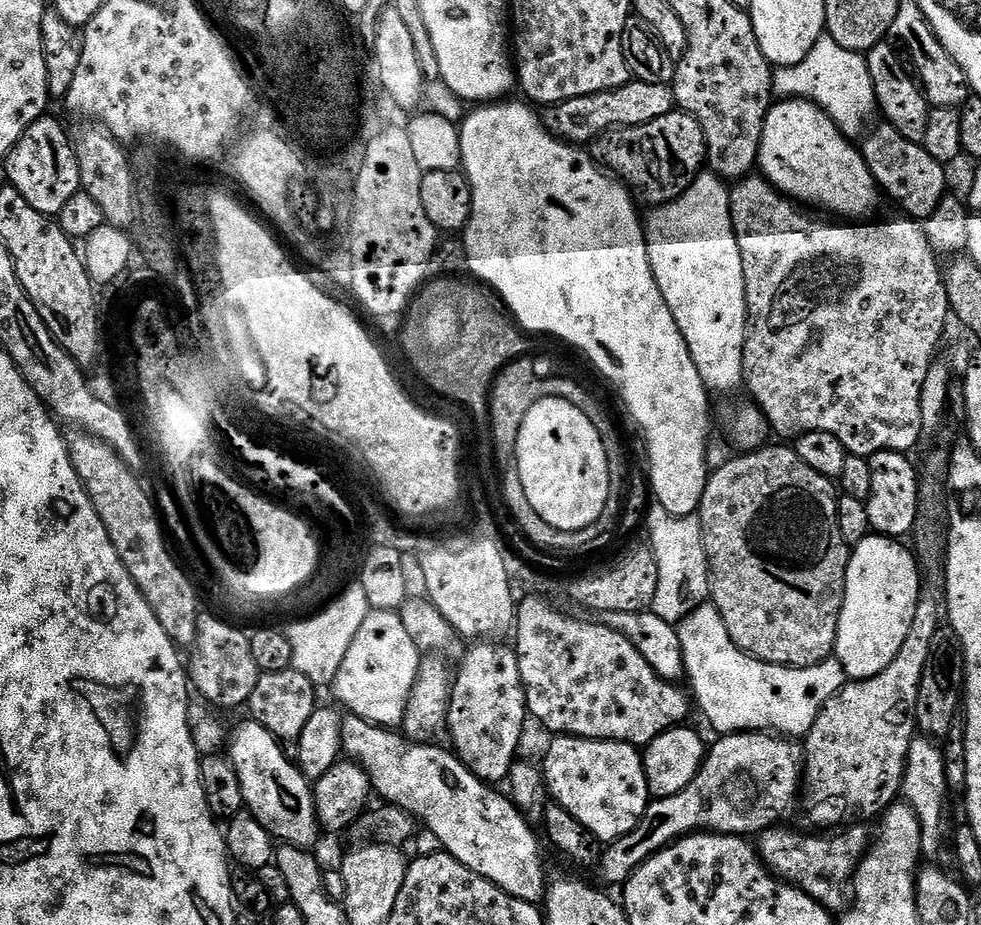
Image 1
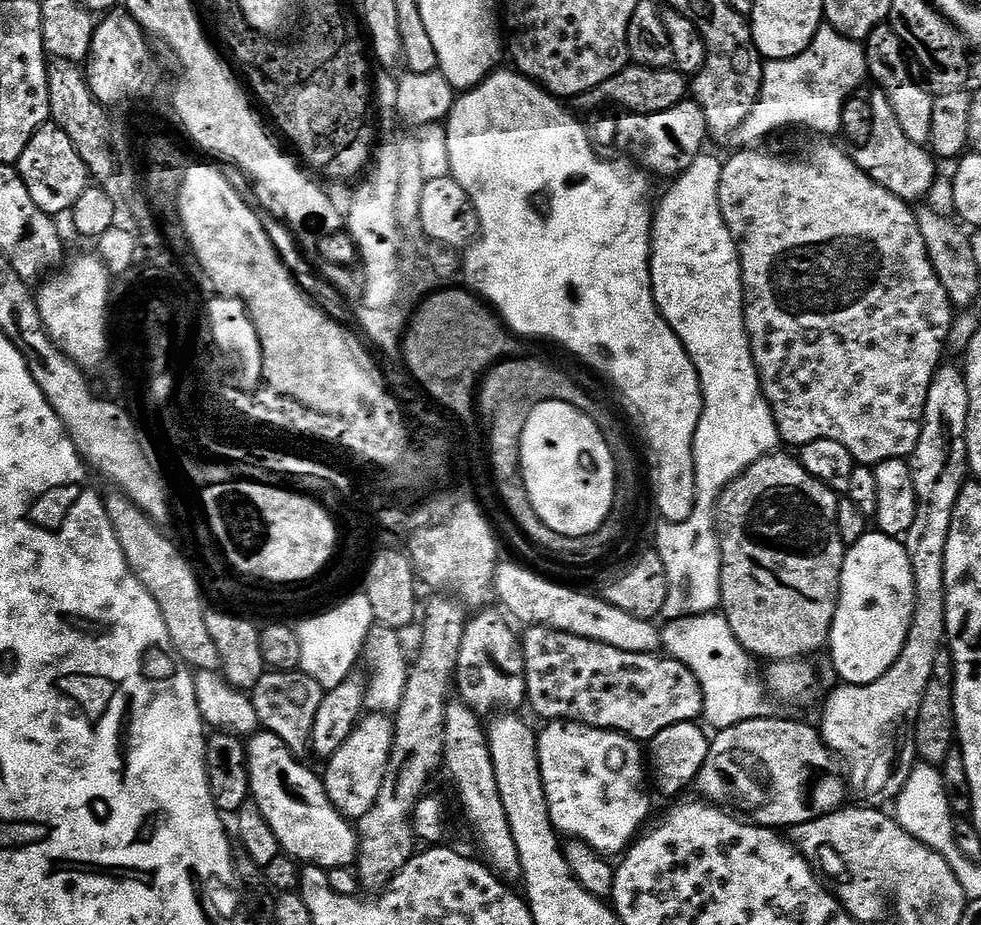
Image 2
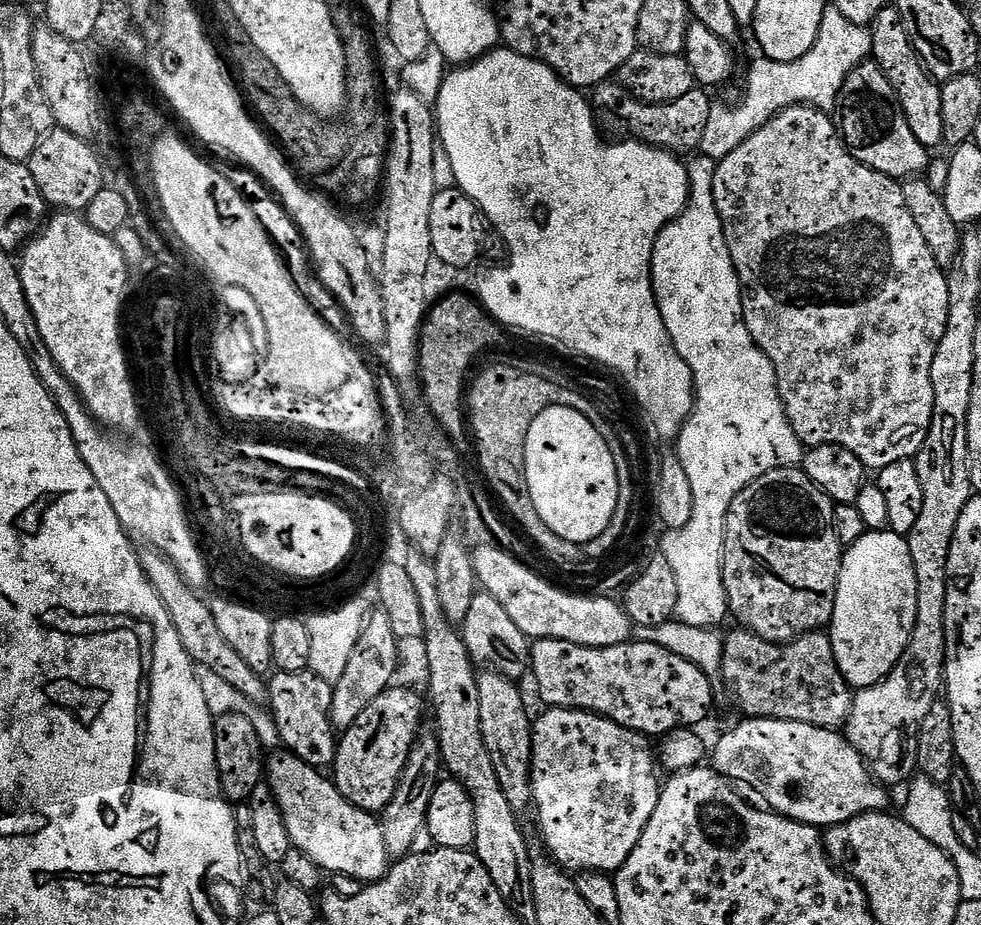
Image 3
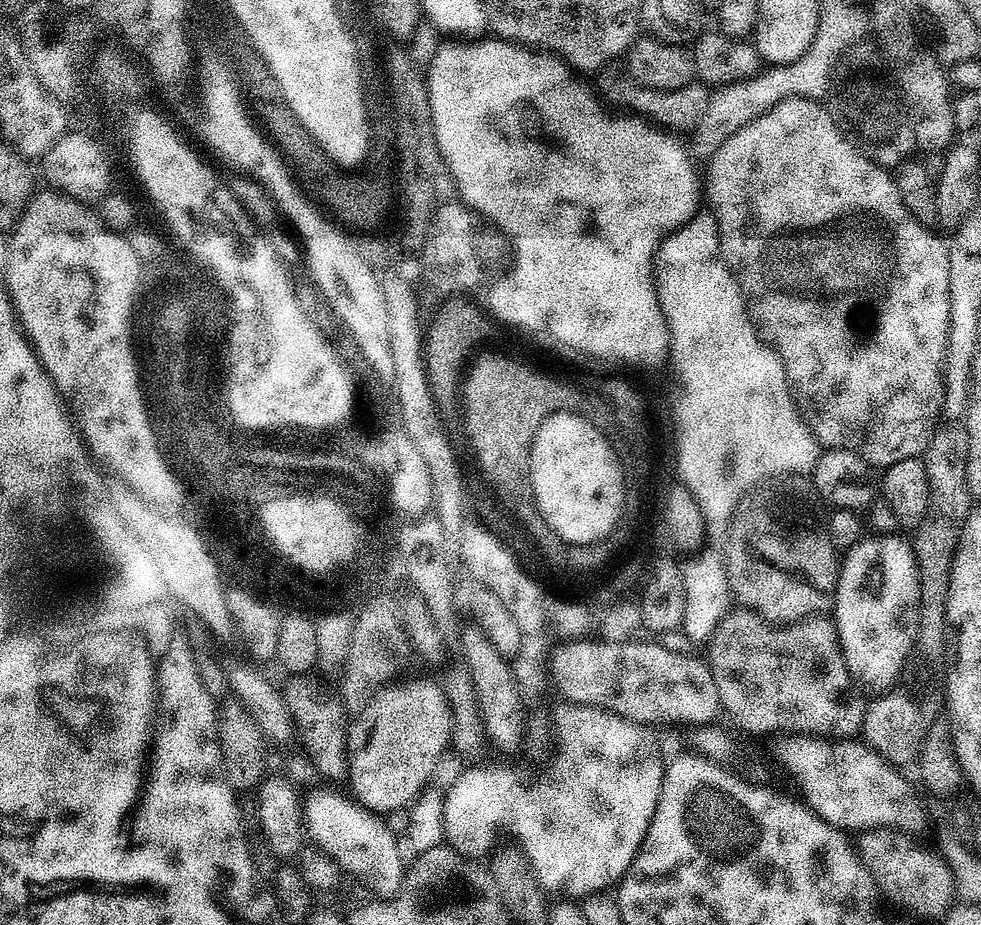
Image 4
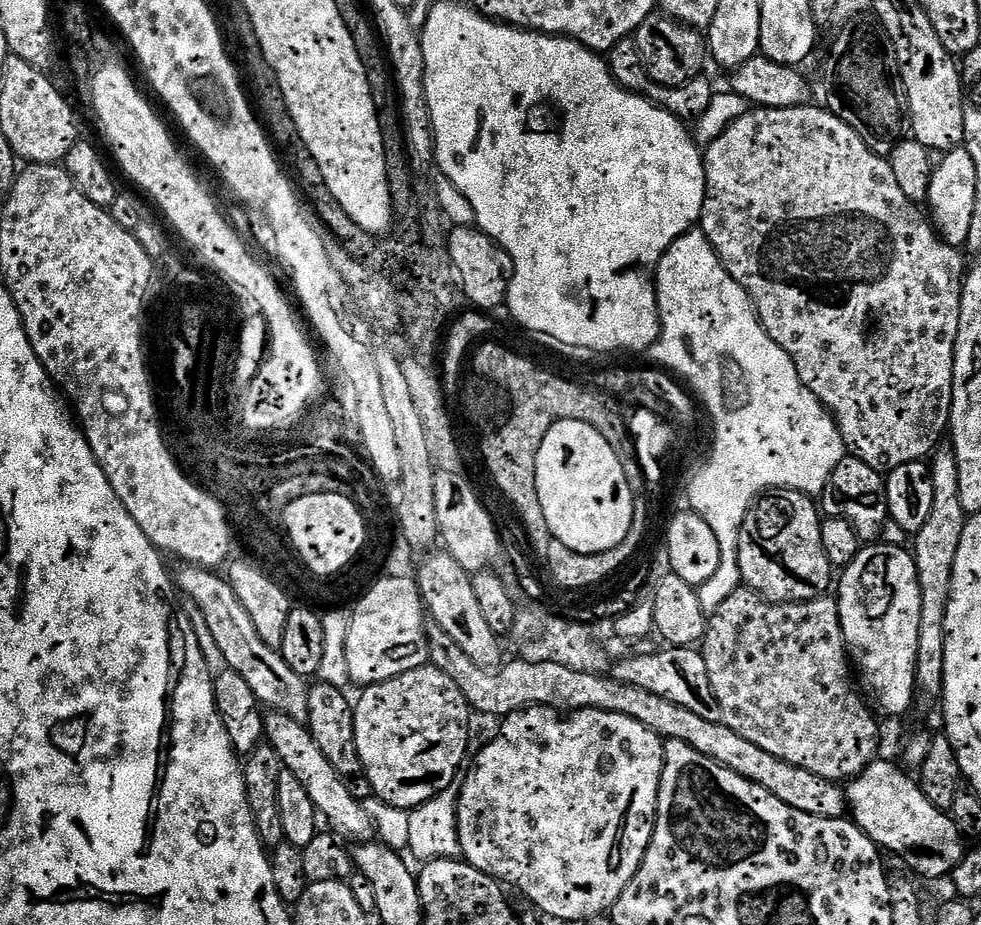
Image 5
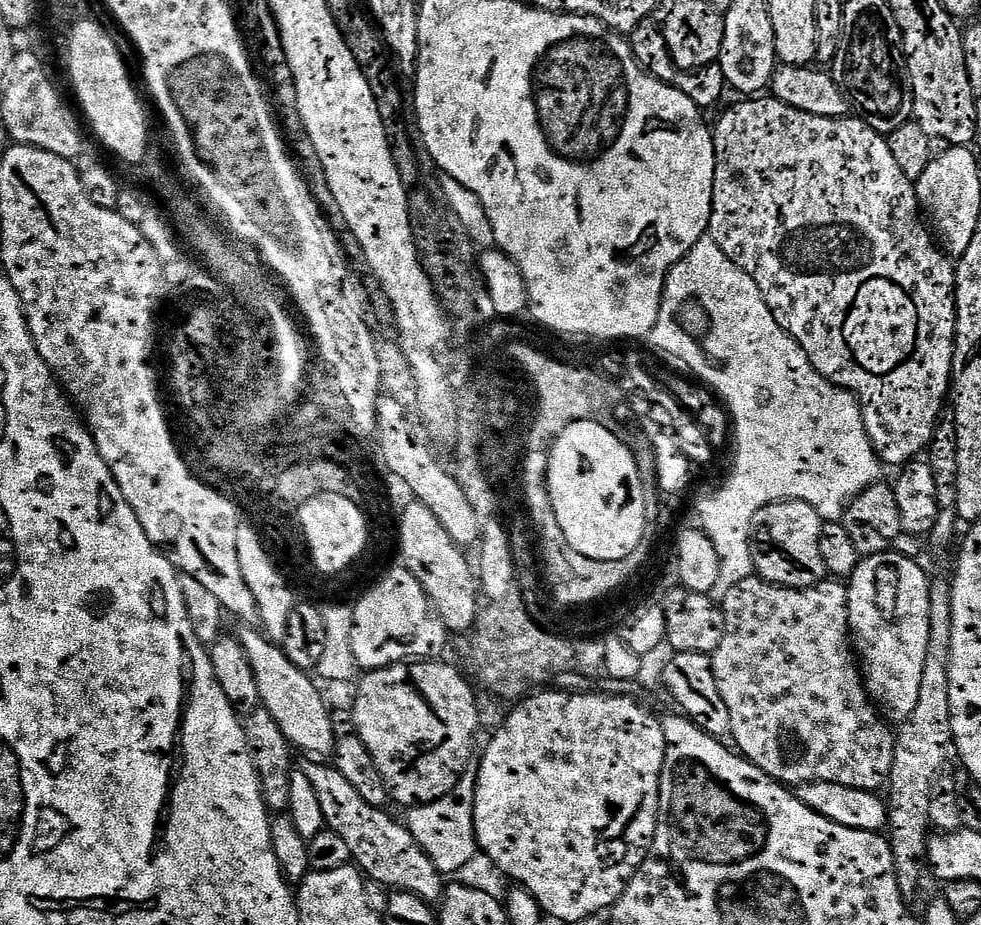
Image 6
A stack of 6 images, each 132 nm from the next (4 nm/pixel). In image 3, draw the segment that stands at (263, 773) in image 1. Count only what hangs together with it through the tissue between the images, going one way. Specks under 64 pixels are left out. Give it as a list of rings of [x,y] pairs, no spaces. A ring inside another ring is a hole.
[[[276,750],[266,760],[266,780],[276,795],[293,848],[302,850],[325,873],[337,872],[360,882],[375,882],[388,875],[390,857],[379,819],[355,808],[328,780],[323,771],[312,768],[286,750]]]

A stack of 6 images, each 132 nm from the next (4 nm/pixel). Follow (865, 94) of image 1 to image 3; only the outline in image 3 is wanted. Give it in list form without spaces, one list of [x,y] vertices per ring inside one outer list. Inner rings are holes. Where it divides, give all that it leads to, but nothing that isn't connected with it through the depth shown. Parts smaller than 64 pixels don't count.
[[[829,6],[822,14],[822,26],[814,46],[802,58],[794,62],[778,62],[759,58],[748,72],[748,89],[744,100],[731,108],[728,104],[713,103],[710,110],[710,122],[702,133],[699,151],[711,160],[726,158],[750,134],[754,134],[772,117],[793,106],[811,106],[822,112],[831,113],[840,100],[840,91],[848,75],[872,55],[872,34],[863,24],[850,22],[842,10]]]

